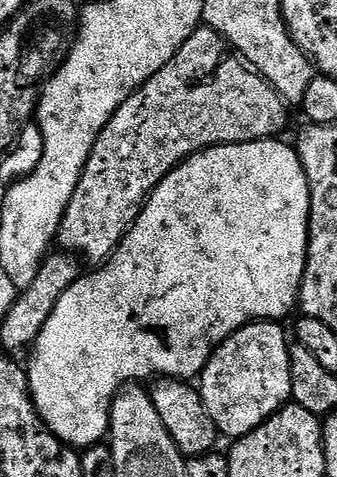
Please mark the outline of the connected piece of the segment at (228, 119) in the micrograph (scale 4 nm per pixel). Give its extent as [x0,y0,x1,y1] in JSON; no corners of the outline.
[58,27,289,263]

